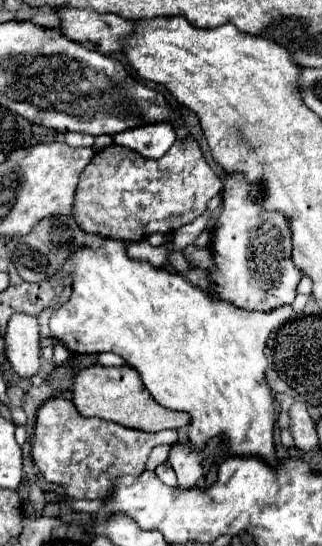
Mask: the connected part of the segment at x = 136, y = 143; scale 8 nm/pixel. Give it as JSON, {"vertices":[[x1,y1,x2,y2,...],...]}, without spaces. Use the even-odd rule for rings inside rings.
{"vertices":[[164,121,126,129,114,135,114,143,134,149,136,153,144,157,152,157,152,159,162,157,174,141,176,141,176,131,170,123,164,123]]}

